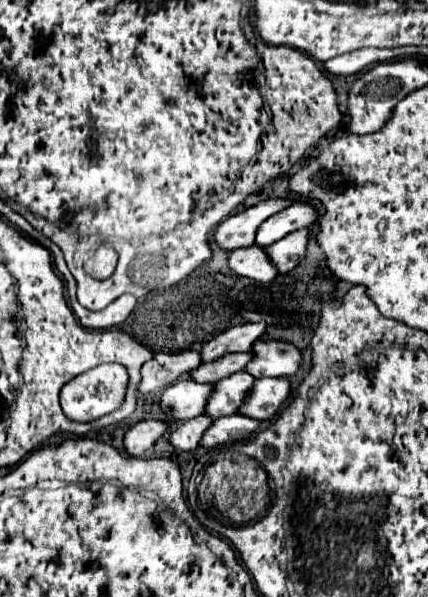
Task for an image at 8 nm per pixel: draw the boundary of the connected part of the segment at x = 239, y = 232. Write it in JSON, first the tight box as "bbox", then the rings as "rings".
{"bbox":[215,197,293,251],"rings":[[[269,197],[265,201],[259,201],[257,205],[225,219],[217,231],[215,231],[215,241],[227,249],[227,251],[233,251],[233,249],[239,249],[239,247],[249,247],[255,243],[255,233],[257,233],[257,227],[269,219],[273,213],[289,207],[293,201],[289,197]]]}

